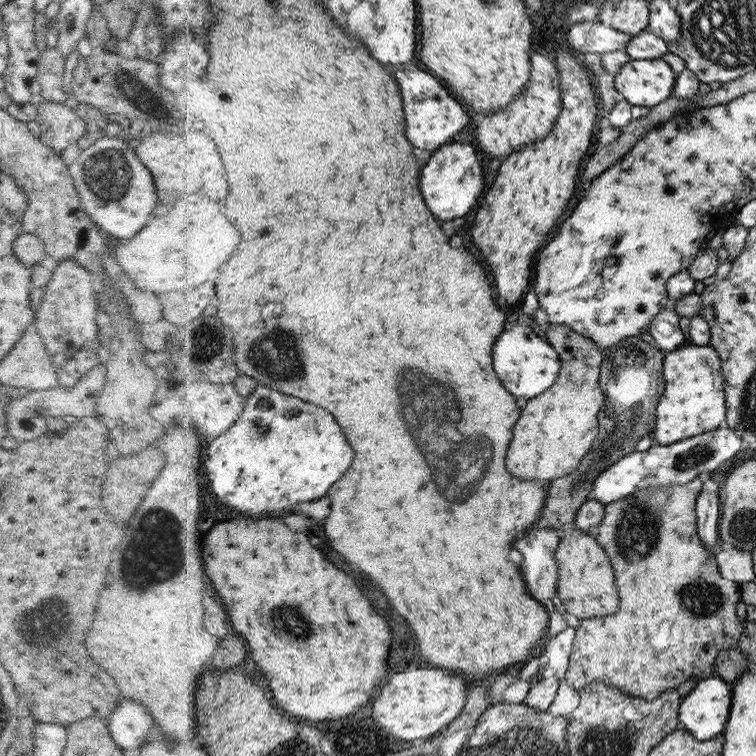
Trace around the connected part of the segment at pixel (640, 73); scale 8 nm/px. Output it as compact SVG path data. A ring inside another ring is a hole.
M632 59L620 67L614 84L632 106L653 107L672 94L676 74L665 59Z

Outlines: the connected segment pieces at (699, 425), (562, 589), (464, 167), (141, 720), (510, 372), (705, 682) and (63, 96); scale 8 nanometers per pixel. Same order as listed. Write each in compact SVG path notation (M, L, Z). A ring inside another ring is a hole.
M686 344L669 351L665 358L665 390L658 402L658 426L652 432L655 444L674 444L725 424L728 408L725 404L726 382L721 364L720 355L709 344Z
M576 529L565 535L557 546L555 559L559 572L555 591L567 612L581 621L617 612L620 608L620 592L617 590L616 576L606 551L598 544L593 533Z
M450 142L432 152L428 166L422 172L422 194L428 198L426 202L438 220L460 218L479 204L478 198L484 192L482 160L482 154L476 152L470 144Z
M122 697L106 722L111 739L123 751L140 748L146 742L146 738L152 738L156 732L148 709L144 708L140 702L129 698Z
M513 324L498 337L494 345L494 370L506 391L516 397L531 399L545 393L557 382L561 370L561 357L552 344L538 338L534 329Z
M718 676L708 677L697 680L697 685L682 699L678 720L682 728L690 731L696 739L709 741L725 730L732 706L732 685Z
M47 47L41 52L37 77L44 101L64 103L67 99L68 87L64 79L65 62L65 56L56 47Z

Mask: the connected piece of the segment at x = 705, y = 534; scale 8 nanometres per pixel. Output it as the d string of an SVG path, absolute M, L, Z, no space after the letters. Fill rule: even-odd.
M704 476L704 488L697 498L697 531L707 550L718 549L721 543L718 534L718 522L721 516L718 499L718 483Z

